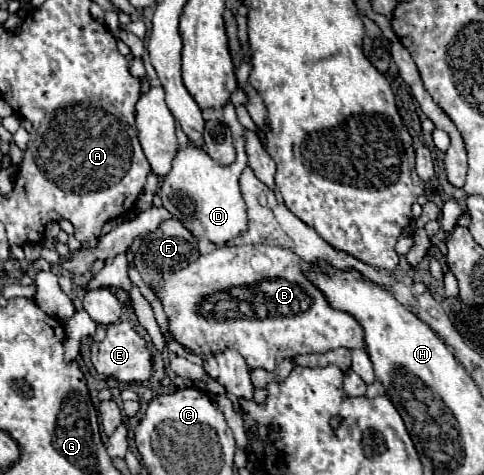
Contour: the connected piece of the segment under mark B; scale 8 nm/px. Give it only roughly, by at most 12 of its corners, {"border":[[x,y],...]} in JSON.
{"border":[[263,244],[149,282],[173,338],[251,370],[363,348],[351,314]]}

